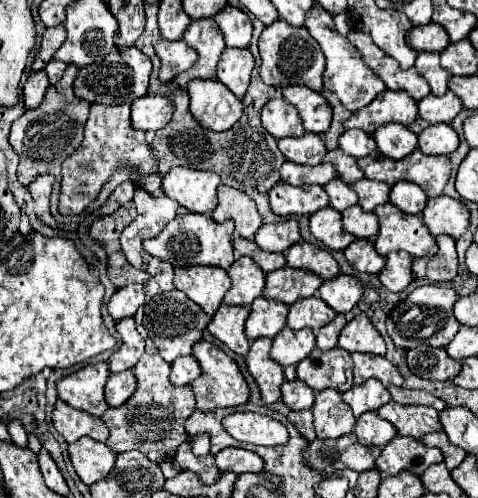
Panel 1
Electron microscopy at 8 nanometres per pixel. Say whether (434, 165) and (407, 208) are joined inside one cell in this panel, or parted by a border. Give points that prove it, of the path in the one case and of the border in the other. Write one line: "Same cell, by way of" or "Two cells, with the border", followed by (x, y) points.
Two cells, with the border (391, 187), (396, 182), (402, 180), (415, 182), (418, 186), (422, 187), (422, 190), (429, 198)

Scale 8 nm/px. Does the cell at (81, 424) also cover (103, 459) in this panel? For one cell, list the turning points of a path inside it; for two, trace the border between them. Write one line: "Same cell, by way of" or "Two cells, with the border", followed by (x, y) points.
Two cells, with the border (69, 445), (73, 444), (74, 442), (77, 442), (80, 438), (83, 437), (90, 437), (92, 438), (92, 440), (95, 440), (96, 442), (106, 443)

